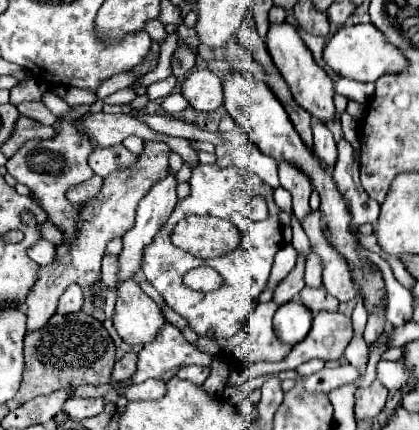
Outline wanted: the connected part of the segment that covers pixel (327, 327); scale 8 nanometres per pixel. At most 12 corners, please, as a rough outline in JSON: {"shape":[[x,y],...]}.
{"shape":[[318,313],[312,329],[280,363],[232,371],[238,387],[266,373],[296,369],[304,361],[334,359],[354,337],[344,313]]}

